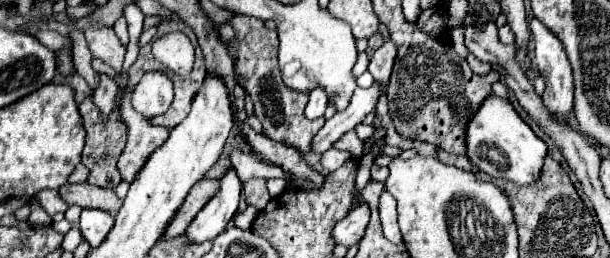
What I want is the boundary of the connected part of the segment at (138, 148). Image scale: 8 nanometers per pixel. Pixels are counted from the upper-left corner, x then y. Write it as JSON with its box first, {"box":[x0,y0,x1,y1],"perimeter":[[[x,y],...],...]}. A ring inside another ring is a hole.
{"box":[118,88,168,182],"perimeter":[[[128,88],[124,92],[126,104],[122,106],[122,118],[128,126],[128,144],[118,160],[118,172],[126,182],[134,180],[138,168],[142,168],[142,164],[146,164],[146,160],[150,158],[150,152],[154,152],[154,148],[160,148],[168,136],[168,128],[152,126],[144,116],[138,116],[134,112],[134,108],[128,104],[130,94],[132,90]]]}

